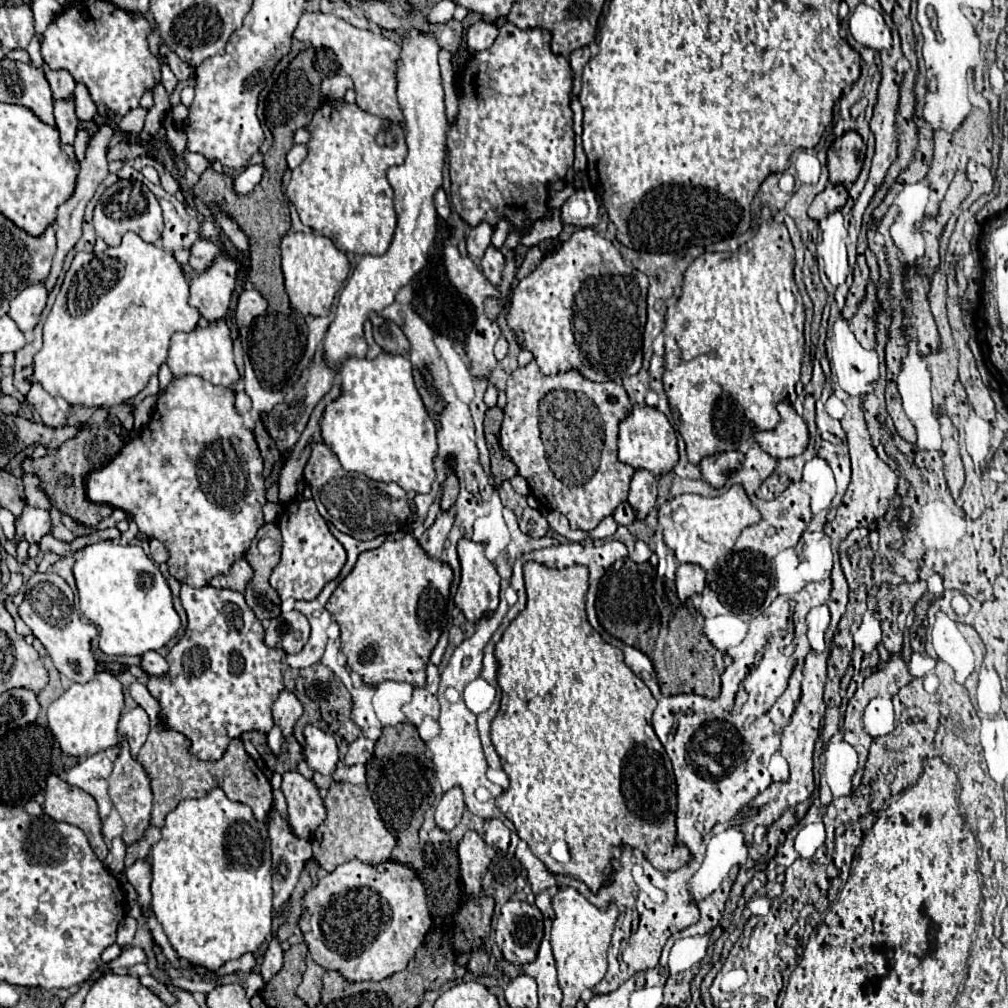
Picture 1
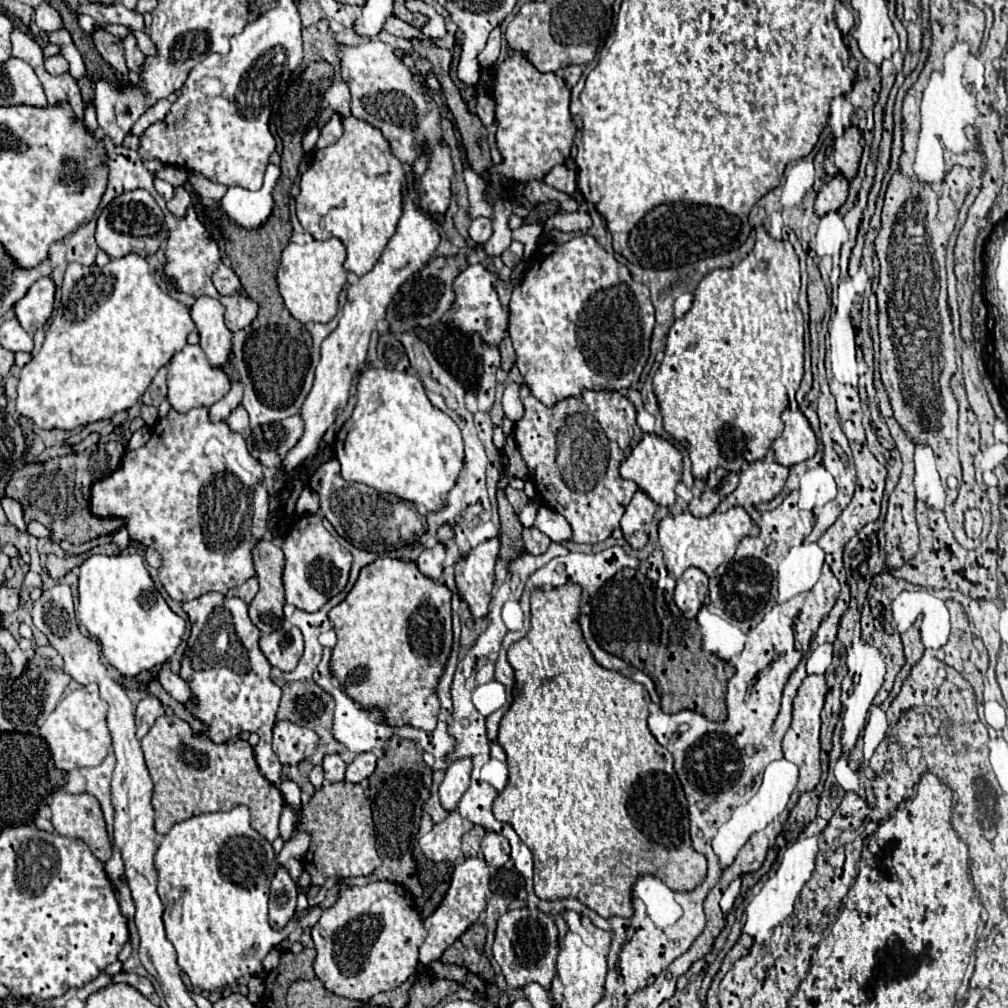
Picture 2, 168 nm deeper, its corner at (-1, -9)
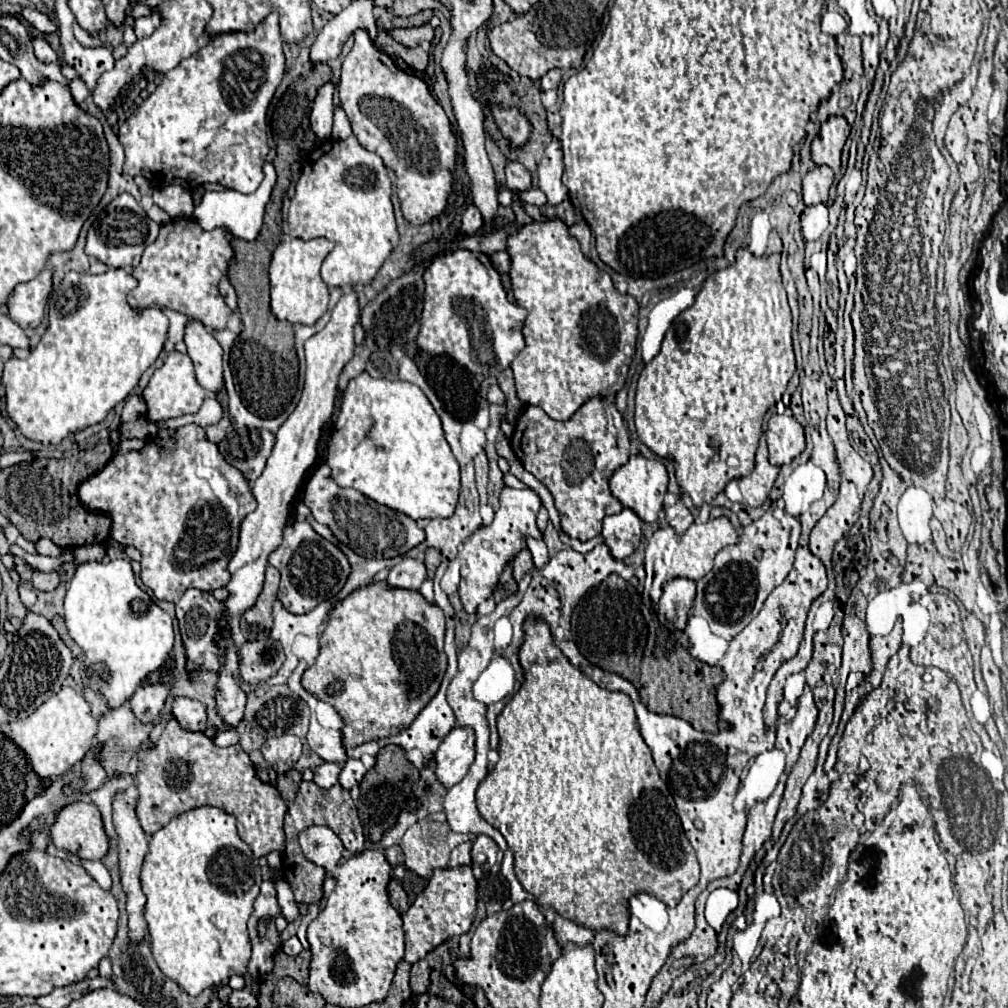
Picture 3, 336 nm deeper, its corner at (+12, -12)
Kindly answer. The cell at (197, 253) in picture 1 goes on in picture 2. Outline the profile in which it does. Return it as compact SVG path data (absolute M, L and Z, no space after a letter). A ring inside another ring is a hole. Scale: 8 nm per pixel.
M220 265L218 271L214 273L214 287L222 295L236 295L242 289L240 279L236 277L236 273L226 265Z

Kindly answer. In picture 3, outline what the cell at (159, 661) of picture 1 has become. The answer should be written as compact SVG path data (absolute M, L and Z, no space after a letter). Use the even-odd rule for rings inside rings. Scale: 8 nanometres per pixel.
M177 696L173 698L173 716L179 720L179 724L187 730L203 732L207 726L207 712L205 706L197 700Z

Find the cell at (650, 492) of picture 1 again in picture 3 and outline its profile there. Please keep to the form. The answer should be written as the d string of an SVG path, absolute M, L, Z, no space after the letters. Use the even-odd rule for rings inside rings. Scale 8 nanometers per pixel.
M623 508L619 514L607 516L603 520L603 532L601 532L605 544L609 546L609 552L613 558L623 560L635 552L641 540L641 518L629 510Z

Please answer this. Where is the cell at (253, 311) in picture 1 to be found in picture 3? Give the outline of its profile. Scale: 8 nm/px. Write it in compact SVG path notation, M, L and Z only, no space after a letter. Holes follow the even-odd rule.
M179 218L163 224L157 240L145 248L141 262L133 270L139 286L129 292L129 304L135 310L149 306L173 308L189 318L201 320L209 330L223 330L233 312L219 296L217 284L219 278L227 274L227 260L233 258L229 238L231 234L225 228L207 232L197 226L193 218Z

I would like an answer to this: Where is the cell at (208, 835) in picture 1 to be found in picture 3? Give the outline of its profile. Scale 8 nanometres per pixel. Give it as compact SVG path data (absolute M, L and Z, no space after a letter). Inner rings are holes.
M201 806L179 814L155 832L149 840L149 856L143 862L141 886L147 896L145 920L151 936L151 952L167 978L175 980L189 996L197 996L207 988L227 984L233 974L247 974L253 948L247 920L253 912L253 900L259 894L261 866L249 846L237 836L233 814L213 806Z

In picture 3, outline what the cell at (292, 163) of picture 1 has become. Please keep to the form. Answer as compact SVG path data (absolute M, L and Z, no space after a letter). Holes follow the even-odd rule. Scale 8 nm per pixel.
M325 84L319 88L313 110L311 110L311 128L319 140L329 140L331 138L331 128L333 128L333 84Z

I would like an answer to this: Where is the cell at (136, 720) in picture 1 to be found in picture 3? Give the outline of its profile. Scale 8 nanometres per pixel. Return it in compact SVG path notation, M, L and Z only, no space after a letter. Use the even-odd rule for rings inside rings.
M151 684L145 688L139 688L133 698L129 700L131 710L135 714L135 718L143 724L153 722L159 718L159 712L165 706L165 700L169 698L169 686L163 684Z

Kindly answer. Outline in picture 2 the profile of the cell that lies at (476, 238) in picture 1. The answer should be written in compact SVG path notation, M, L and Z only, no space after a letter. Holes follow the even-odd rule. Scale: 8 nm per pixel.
M476 217L470 225L470 237L474 243L486 243L492 235L492 223L488 217Z

